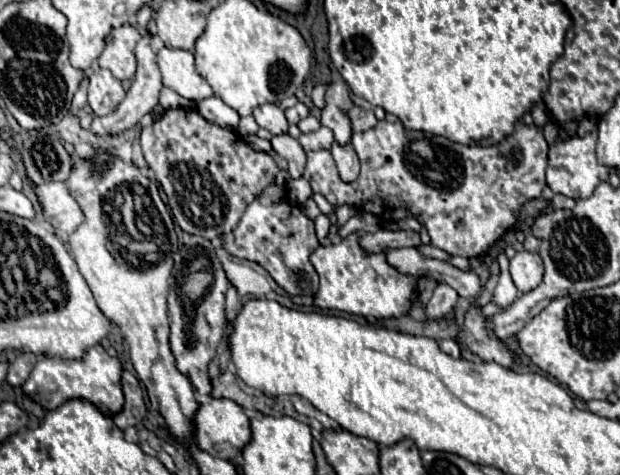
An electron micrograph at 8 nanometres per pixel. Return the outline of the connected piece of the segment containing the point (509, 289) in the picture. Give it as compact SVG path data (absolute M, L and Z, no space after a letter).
M500 250L496 258L498 258L498 264L500 264L500 278L498 278L498 284L496 284L496 290L494 290L494 302L498 306L506 308L516 300L518 290L516 290L510 274L508 274L508 258L506 258L504 250Z

